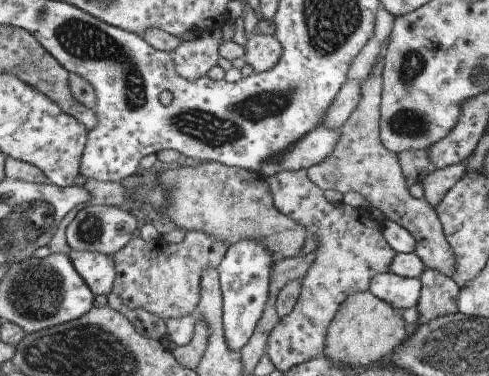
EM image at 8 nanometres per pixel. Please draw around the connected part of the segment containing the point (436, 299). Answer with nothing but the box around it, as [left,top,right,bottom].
[405,266,460,338]

